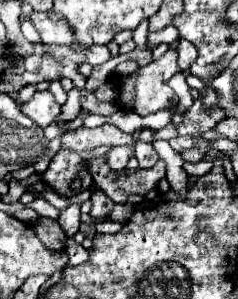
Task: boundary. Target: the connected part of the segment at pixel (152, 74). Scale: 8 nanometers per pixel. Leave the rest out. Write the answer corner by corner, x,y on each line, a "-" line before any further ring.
169,48
163,58
141,68
135,82
135,96
129,102
131,112
139,116
147,116
151,112
177,106
179,98
167,84
169,78
177,72
179,72
179,64
177,64
175,48

